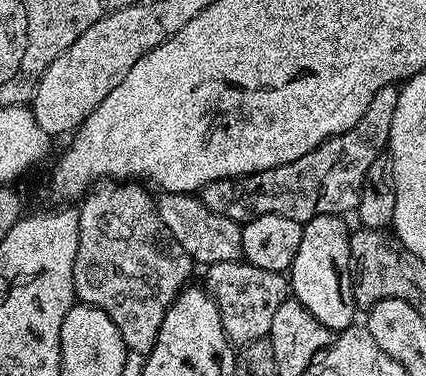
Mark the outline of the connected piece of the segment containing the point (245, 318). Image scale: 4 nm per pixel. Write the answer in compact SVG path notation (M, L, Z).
M241 260L210 264L204 272L204 287L217 304L219 318L223 322L223 330L229 343L244 346L256 340L266 339L275 313L290 295L290 281L282 273L259 270L259 266L251 266Z

